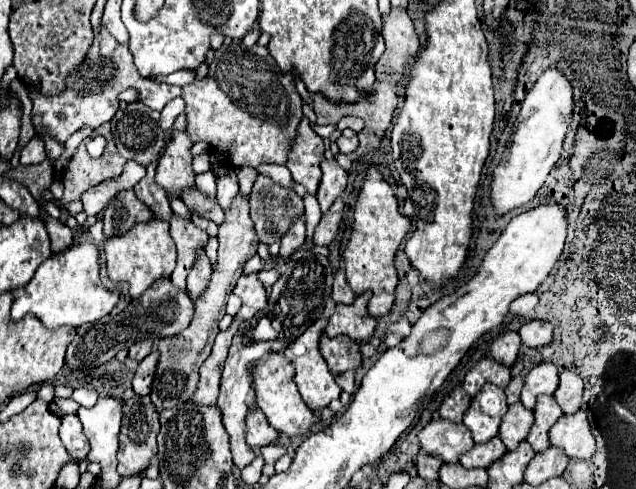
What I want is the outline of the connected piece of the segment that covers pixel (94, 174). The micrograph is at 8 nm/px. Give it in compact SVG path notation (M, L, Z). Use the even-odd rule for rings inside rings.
M111 123L101 125L95 129L95 135L103 135L107 139L105 151L99 159L89 157L87 153L87 141L85 139L73 153L73 157L69 159L67 171L63 173L63 197L61 197L61 205L71 203L75 199L81 197L83 191L99 185L105 179L113 179L117 175L121 175L125 159L119 155L119 151L115 149L115 141L113 141L113 133L111 133Z

